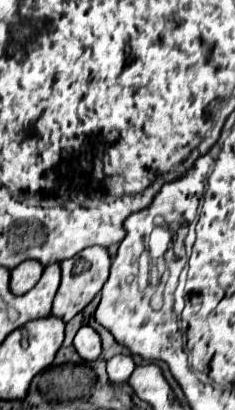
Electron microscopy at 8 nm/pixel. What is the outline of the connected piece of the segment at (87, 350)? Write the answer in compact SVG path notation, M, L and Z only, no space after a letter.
M83 326L77 332L73 346L83 360L97 360L97 356L101 354L101 338L91 326Z

